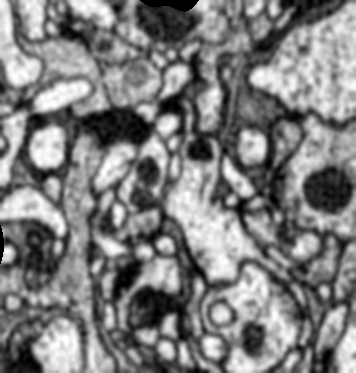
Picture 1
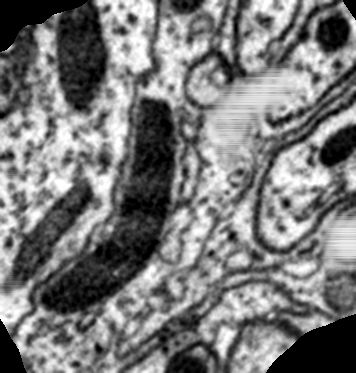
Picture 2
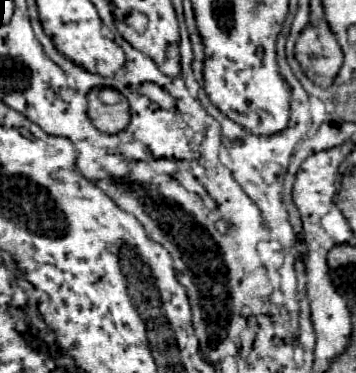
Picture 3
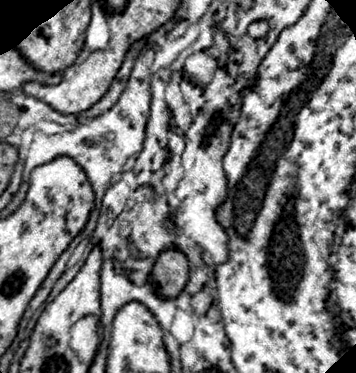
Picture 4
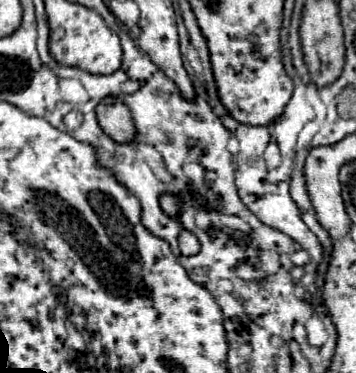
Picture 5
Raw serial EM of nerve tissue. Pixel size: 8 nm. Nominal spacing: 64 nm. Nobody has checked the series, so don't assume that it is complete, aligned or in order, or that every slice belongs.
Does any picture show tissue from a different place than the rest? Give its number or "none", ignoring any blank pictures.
1

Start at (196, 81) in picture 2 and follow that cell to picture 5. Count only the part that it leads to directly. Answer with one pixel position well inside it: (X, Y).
(113, 116)

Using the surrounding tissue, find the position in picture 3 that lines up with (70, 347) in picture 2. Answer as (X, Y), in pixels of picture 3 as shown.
(259, 362)

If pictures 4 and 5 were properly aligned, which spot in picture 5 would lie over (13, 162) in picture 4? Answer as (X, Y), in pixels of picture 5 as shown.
(311, 79)

